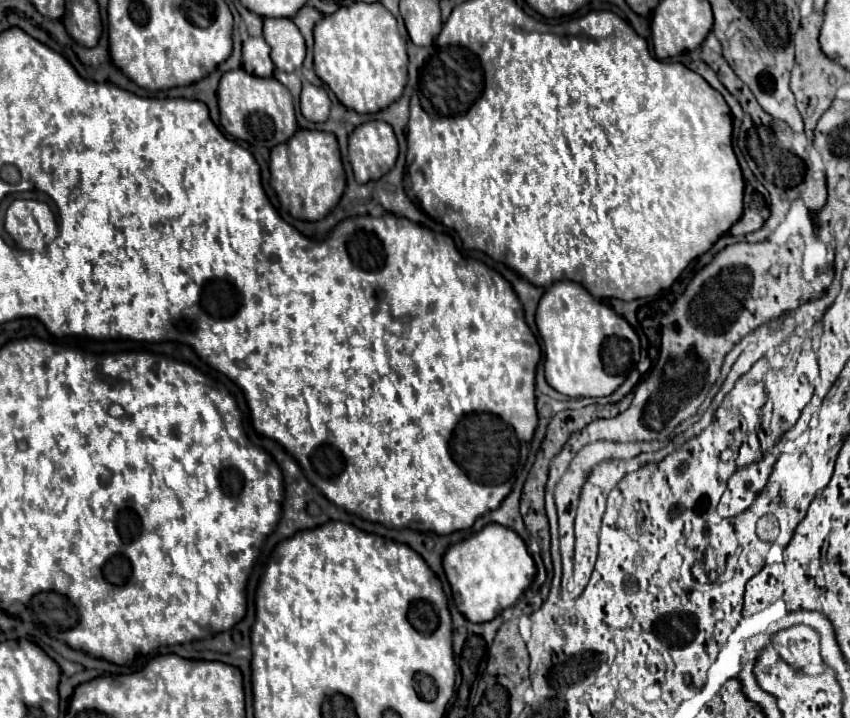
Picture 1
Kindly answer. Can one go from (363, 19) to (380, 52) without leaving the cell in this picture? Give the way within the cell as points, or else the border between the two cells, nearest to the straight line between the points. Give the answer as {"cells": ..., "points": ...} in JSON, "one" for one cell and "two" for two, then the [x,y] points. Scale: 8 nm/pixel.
{"cells":"one","points":[[372,36]]}

